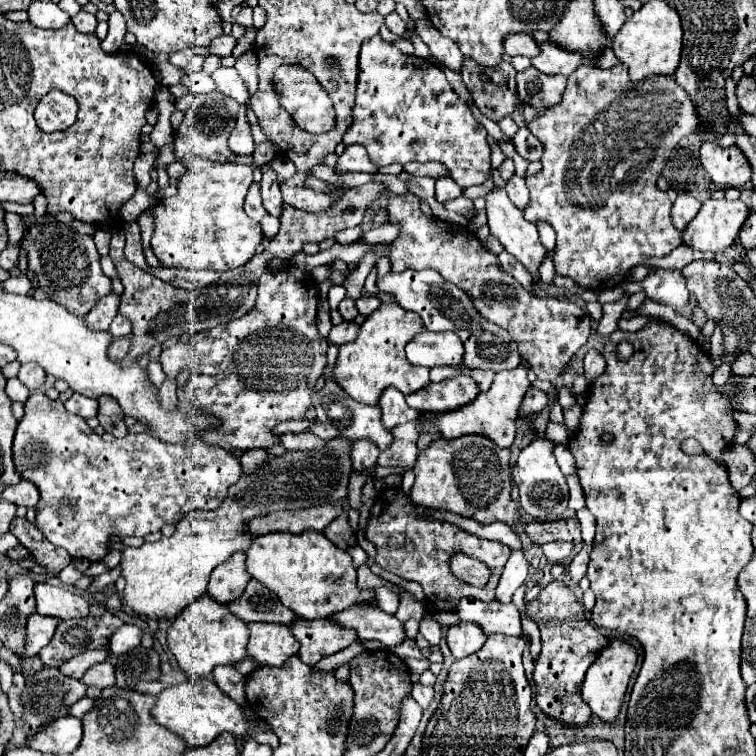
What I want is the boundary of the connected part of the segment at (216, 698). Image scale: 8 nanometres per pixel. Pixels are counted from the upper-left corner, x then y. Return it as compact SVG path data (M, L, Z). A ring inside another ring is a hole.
M213 678L187 680L165 688L161 694L157 694L151 714L157 724L179 734L189 746L207 746L221 732L231 732L235 736L247 738L247 722L243 720L241 706L225 692L221 692Z

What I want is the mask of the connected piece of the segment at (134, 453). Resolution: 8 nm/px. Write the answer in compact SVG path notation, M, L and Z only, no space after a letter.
M33 392L29 396L29 400L25 402L25 416L23 420L19 422L17 426L17 432L15 432L15 442L13 442L13 460L15 460L15 468L17 472L21 474L21 478L37 484L39 488L39 494L41 494L41 502L37 504L37 528L45 534L45 538L51 542L51 544L57 544L61 548L65 548L71 558L85 558L85 560L103 560L103 556L107 554L107 544L109 544L109 538L111 536L147 536L149 532L159 532L163 524L167 522L173 522L177 524L181 518L185 518L185 514L193 512L193 510L215 510L221 506L221 502L225 500L225 494L229 490L229 486L233 486L237 482L237 478L241 478L241 464L239 460L231 454L231 452L225 452L221 446L213 446L213 444L205 444L201 440L197 442L191 442L191 444L165 444L157 438L153 438L151 434L147 432L141 432L141 434L127 434L123 438L115 438L111 434L101 434L97 436L95 430L91 430L87 426L87 422L81 418L81 416L75 416L75 414L69 414L61 402L53 402L49 400L43 392Z

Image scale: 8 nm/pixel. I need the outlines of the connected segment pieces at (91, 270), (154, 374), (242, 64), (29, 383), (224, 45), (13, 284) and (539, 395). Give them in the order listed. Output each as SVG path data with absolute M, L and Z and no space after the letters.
M31 226L23 240L29 254L29 270L37 274L39 288L55 302L61 302L69 312L85 316L93 304L111 292L111 280L103 274L99 266L99 252L91 236L77 234L65 226Z
M151 360L147 372L149 372L151 382L153 382L155 386L161 386L161 382L165 380L165 372L163 372L163 368L161 368L161 362L159 362L159 360Z
M245 52L237 58L237 64L235 64L239 76L243 78L249 94L253 96L257 92L257 86L259 86L259 78L257 78L257 54L255 52Z
M29 362L29 364L23 364L21 370L19 370L19 376L17 376L29 390L37 390L43 386L45 382L45 372L39 364L35 362Z
M223 34L223 36L219 36L219 38L215 38L213 42L211 42L211 46L209 46L209 52L211 54L217 54L217 56L231 56L231 50L233 50L233 46L235 46L235 38L229 34Z
M19 274L17 278L9 278L3 282L5 292L13 292L13 294L27 294L33 288L33 282L29 280L29 276Z
M529 388L527 394L525 394L525 400L521 404L521 410L519 414L521 416L527 416L527 414L535 414L539 410L543 410L547 406L547 394L537 390L537 388Z

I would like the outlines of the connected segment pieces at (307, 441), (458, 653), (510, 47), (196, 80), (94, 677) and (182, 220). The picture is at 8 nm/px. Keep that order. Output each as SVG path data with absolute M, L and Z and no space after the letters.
M301 432L301 434L285 434L281 438L281 444L287 448L287 450L323 450L327 446L325 440L317 438L315 434L311 432Z
M457 622L447 630L447 644L455 658L465 658L485 644L487 636L475 622Z
M509 34L509 38L505 38L505 52L509 56L521 54L521 56L533 58L539 54L539 48L529 34Z
M195 72L195 74L187 74L183 78L183 84L189 88L189 92L211 92L215 88L211 76L207 76L205 72Z
M103 662L103 664L91 666L81 680L87 686L95 686L95 688L115 686L115 666L111 662Z
M175 158L187 166L187 174L179 178L177 196L161 198L153 212L153 238L151 250L165 268L189 268L189 270L215 270L227 272L245 266L261 244L261 226L249 218L243 210L245 194L253 182L253 166L243 166L235 162L211 162L205 158Z

